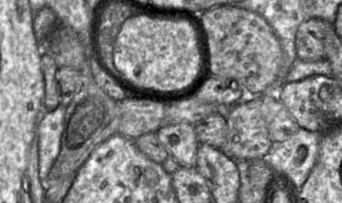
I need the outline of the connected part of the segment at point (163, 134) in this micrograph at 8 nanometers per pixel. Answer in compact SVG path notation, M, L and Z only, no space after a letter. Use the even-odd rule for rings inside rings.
M186 122L164 124L157 130L156 135L181 167L196 167L200 142L194 125Z

